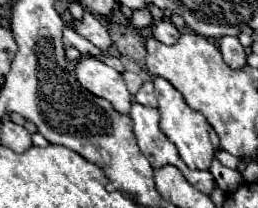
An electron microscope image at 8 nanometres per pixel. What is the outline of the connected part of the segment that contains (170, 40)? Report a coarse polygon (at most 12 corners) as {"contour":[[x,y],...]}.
{"contour":[[170,19],[154,23],[154,37],[164,45],[174,45],[180,31]]}

